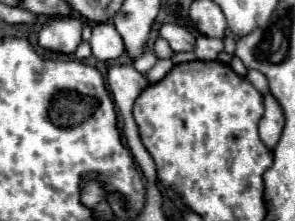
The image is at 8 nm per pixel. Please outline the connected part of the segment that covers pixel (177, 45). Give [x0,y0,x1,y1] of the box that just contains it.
[160,23,196,51]

